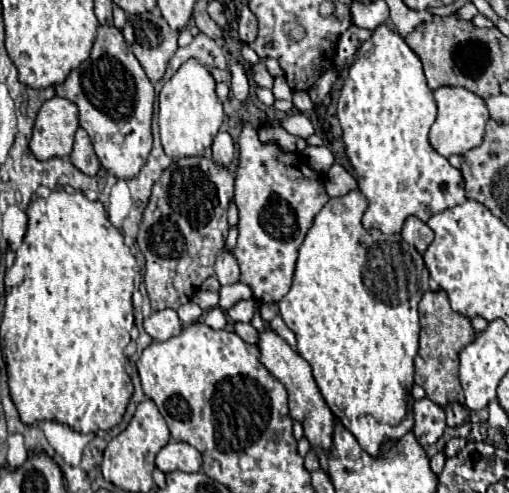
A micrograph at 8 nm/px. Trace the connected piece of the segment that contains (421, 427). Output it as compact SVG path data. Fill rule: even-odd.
M429 398L415 400L415 426L413 434L421 446L435 444L445 430L445 412Z

